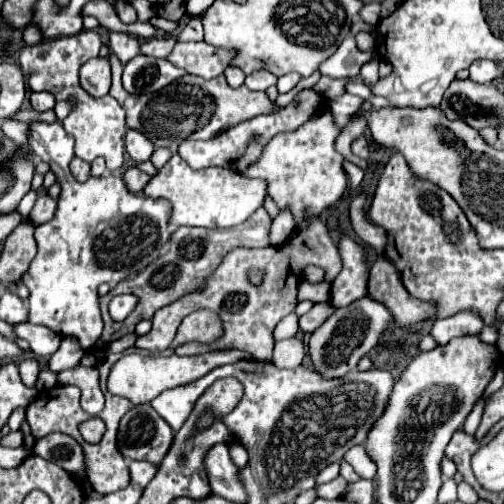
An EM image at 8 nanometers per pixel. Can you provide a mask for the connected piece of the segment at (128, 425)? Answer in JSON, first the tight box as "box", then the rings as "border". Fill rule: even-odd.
{"box":[117,403,173,465],"border":[[[143,403],[123,415],[117,441],[123,457],[159,465],[173,443],[173,431],[151,403]]]}

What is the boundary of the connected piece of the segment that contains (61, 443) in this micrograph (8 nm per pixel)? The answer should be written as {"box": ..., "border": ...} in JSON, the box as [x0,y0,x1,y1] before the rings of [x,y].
{"box":[33,433,89,487],"border":[[[53,433],[53,435],[41,437],[35,441],[33,453],[47,461],[53,461],[55,465],[63,467],[69,473],[81,473],[85,485],[89,487],[83,447],[73,437],[69,437],[65,433]]]}

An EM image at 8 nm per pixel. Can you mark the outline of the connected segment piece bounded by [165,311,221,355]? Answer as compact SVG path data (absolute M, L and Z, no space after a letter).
M195 311L183 319L183 323L177 329L177 335L171 343L171 347L165 351L165 355L173 355L175 347L187 341L203 341L209 343L215 339L215 335L221 333L221 321L211 311Z

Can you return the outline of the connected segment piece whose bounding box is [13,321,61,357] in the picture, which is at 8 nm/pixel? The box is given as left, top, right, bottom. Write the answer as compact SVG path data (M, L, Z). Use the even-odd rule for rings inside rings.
M25 321L25 323L13 325L13 331L17 337L25 339L31 345L31 351L35 355L43 355L43 357L53 355L61 343L61 337L43 325L33 325Z

